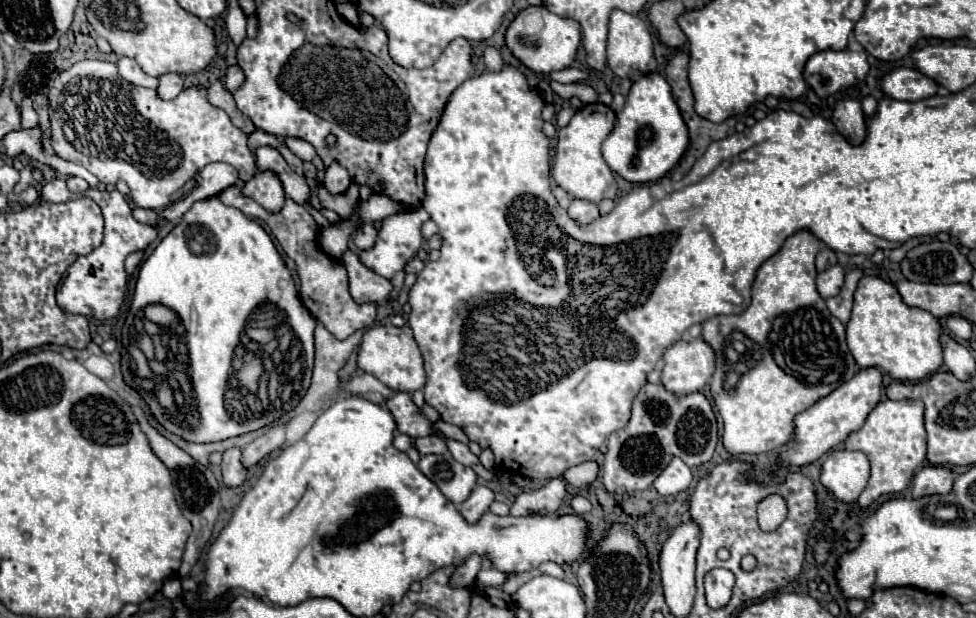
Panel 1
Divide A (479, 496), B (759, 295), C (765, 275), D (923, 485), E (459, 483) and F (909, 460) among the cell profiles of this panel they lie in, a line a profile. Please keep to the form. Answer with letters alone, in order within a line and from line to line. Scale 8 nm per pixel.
A
B C
D
E
F

